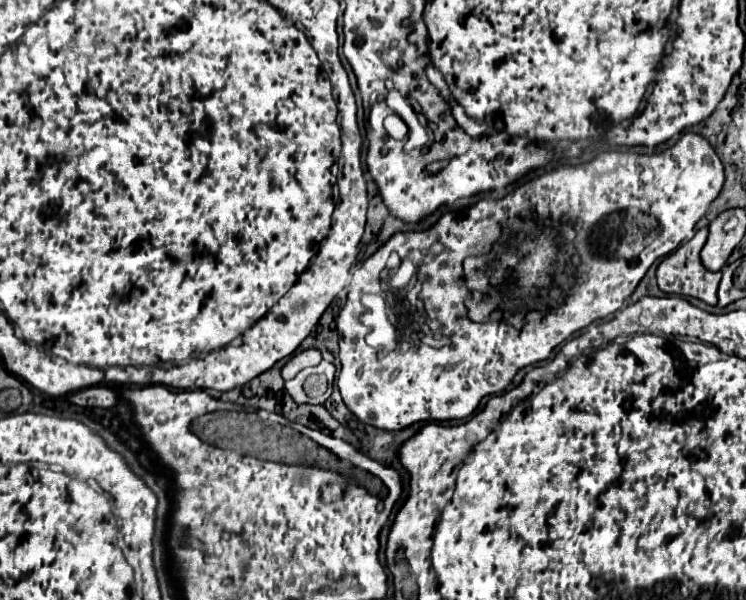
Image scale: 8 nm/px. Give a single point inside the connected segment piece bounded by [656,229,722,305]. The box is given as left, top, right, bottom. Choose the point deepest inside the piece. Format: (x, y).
(682, 273)

